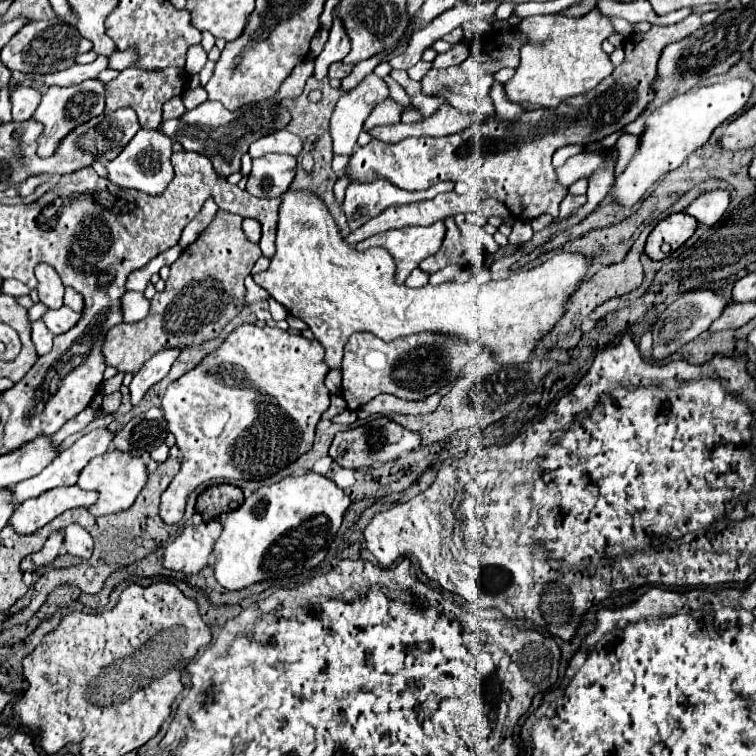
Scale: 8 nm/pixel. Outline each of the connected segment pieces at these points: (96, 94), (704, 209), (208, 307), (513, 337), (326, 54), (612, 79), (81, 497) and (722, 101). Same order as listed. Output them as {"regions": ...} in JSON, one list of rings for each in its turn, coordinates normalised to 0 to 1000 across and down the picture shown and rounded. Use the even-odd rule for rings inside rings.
{"regions":[[[[112,106],[102,114],[89,114],[89,116],[81,116],[81,114],[65,114],[62,122],[57,124],[54,130],[54,138],[52,143],[44,148],[41,159],[44,161],[54,161],[57,164],[57,175],[54,180],[49,183],[49,206],[54,209],[65,209],[75,201],[75,193],[78,188],[94,175],[99,172],[104,164],[112,164],[115,159],[131,153],[139,143],[139,132],[136,132],[136,108],[131,106]]],[[[946,249],[946,251],[933,251],[927,254],[911,272],[909,272],[909,283],[917,286],[925,296],[930,299],[943,299],[954,291],[954,286],[959,283],[962,272],[967,267],[967,259],[962,251]]],[[[287,280],[284,291],[226,349],[226,360],[218,373],[218,384],[202,392],[200,410],[197,410],[194,421],[189,421],[187,426],[179,426],[179,429],[160,426],[142,439],[139,455],[134,463],[142,484],[153,487],[156,492],[179,495],[189,484],[189,476],[197,476],[205,466],[210,466],[210,460],[221,460],[221,455],[242,455],[242,460],[245,460],[245,458],[266,455],[269,450],[284,447],[292,439],[292,434],[306,421],[311,421],[311,413],[316,413],[316,407],[324,405],[321,370],[332,362],[332,354],[340,347],[340,341],[345,339],[345,331],[340,323],[332,323],[321,312],[321,304],[319,304],[321,288],[316,288],[311,283],[300,283],[300,280]]],[[[380,251],[374,257],[374,270],[369,275],[369,296],[366,296],[366,312],[364,312],[364,339],[358,341],[358,349],[351,360],[343,360],[343,362],[335,362],[335,370],[351,381],[356,386],[358,394],[364,394],[369,402],[374,402],[380,407],[380,413],[396,423],[401,423],[414,444],[425,452],[425,458],[430,460],[430,481],[443,489],[443,487],[451,487],[451,471],[454,471],[454,458],[456,452],[462,450],[462,444],[467,439],[491,439],[496,442],[499,447],[515,452],[515,450],[522,450],[528,444],[538,444],[538,442],[552,442],[552,439],[591,439],[591,442],[602,442],[602,444],[615,444],[618,450],[634,450],[639,458],[644,458],[649,463],[649,468],[665,479],[665,481],[692,481],[702,474],[702,466],[705,466],[705,458],[718,447],[718,442],[724,442],[729,437],[729,431],[734,431],[734,426],[742,421],[742,413],[747,410],[747,397],[761,386],[763,376],[769,373],[771,362],[776,360],[779,354],[779,344],[774,339],[766,339],[766,336],[734,336],[731,341],[721,344],[716,352],[708,352],[697,360],[687,360],[687,362],[676,362],[671,370],[660,370],[660,373],[647,373],[642,376],[639,381],[634,381],[634,386],[626,392],[626,384],[623,384],[623,373],[615,373],[615,376],[607,376],[607,373],[591,373],[591,376],[581,376],[581,378],[560,378],[560,381],[538,381],[538,378],[528,378],[522,376],[522,347],[517,344],[517,336],[509,331],[509,328],[488,328],[485,333],[472,333],[470,328],[464,328],[454,312],[448,310],[448,302],[443,299],[438,283],[433,280],[430,270],[411,254],[406,251],[398,251],[398,254],[388,254],[388,251]]],[[[440,26],[435,53],[433,53],[427,69],[417,77],[417,93],[414,93],[414,101],[417,101],[419,106],[430,103],[430,101],[433,101],[433,90],[435,90],[435,85],[454,79],[454,77],[459,74],[459,69],[462,69],[462,53],[459,53],[459,45],[454,45],[451,26]]],[[[914,19],[906,26],[888,34],[864,34],[856,45],[835,45],[827,50],[827,79],[782,122],[766,124],[742,135],[731,146],[702,146],[684,153],[679,161],[663,161],[657,153],[634,159],[620,169],[586,183],[541,183],[522,193],[501,190],[491,185],[467,201],[456,228],[464,241],[491,241],[493,235],[509,235],[530,251],[565,251],[578,241],[618,241],[639,262],[655,262],[671,270],[673,280],[684,291],[705,291],[716,283],[737,288],[739,272],[751,250],[737,239],[730,218],[731,201],[750,190],[782,190],[790,188],[832,161],[837,161],[853,140],[864,132],[861,108],[866,106],[869,79],[874,66],[896,56],[927,32],[925,19]]],[[[89,643],[89,646],[70,646],[67,651],[60,651],[57,656],[49,656],[46,661],[36,661],[20,672],[20,677],[12,685],[12,696],[20,698],[25,706],[44,706],[60,693],[65,693],[70,685],[83,680],[94,672],[118,672],[126,667],[128,656],[126,651],[107,648],[104,643]]],[[[970,103],[962,108],[948,108],[943,114],[927,114],[922,119],[914,119],[909,124],[893,127],[885,135],[880,135],[874,143],[869,143],[853,161],[853,172],[845,183],[845,196],[840,198],[835,214],[829,222],[813,235],[806,259],[811,267],[821,275],[835,275],[848,265],[853,251],[880,228],[898,222],[906,209],[927,196],[940,175],[975,151],[991,132],[993,124],[993,108],[985,103]]]]}

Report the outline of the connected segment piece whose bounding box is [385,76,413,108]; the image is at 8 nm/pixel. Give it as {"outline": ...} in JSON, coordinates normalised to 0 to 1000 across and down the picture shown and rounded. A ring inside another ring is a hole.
{"outline":[[[512,101],[509,103],[509,111],[515,114],[515,127],[522,132],[522,135],[528,135],[528,138],[533,138],[533,140],[544,140],[546,143],[546,138],[544,138],[544,130],[536,124],[536,119],[517,103],[517,101]]]}

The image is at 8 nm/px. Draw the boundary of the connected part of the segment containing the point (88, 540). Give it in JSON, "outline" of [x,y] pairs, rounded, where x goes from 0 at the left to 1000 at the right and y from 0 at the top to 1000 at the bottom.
{"outline":[[[94,693],[83,704],[83,730],[91,735],[102,735],[107,741],[118,741],[123,730],[123,712],[118,704],[110,704],[104,693]]]}

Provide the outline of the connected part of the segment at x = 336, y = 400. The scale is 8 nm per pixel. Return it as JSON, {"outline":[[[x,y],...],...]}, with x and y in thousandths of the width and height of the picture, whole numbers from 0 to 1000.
{"outline":[[[438,524],[438,537],[427,545],[427,556],[438,556],[440,550],[446,550],[446,548],[451,548],[451,545],[456,545],[459,542],[459,534],[456,534],[456,529],[451,526],[451,524]]]}

